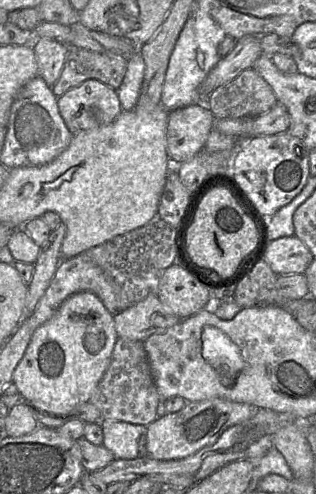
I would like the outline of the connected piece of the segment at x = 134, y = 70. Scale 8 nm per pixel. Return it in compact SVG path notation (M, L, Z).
M139 46L138 50L136 50L132 55L132 57L128 60L127 69L123 81L121 85L115 90L119 97L122 111L128 111L134 109L139 98L144 78L144 72L145 72L145 62L140 52L140 46Z

